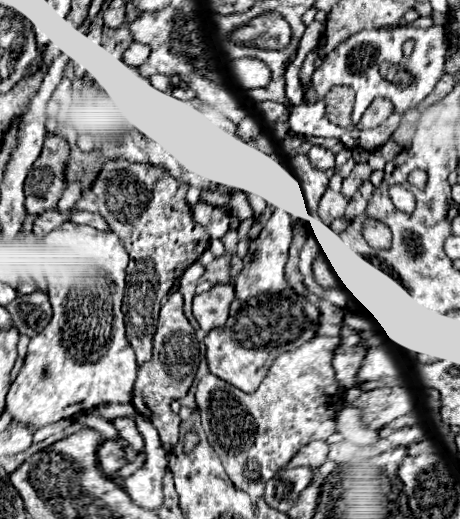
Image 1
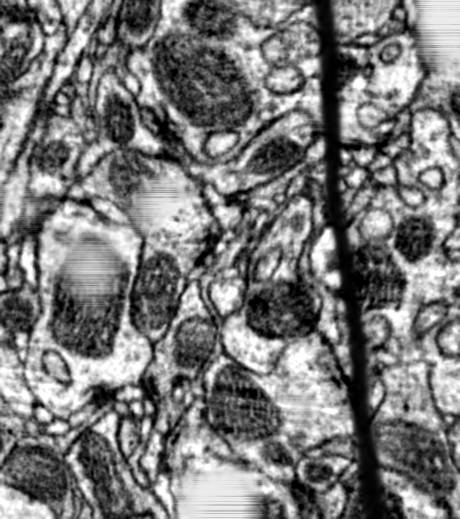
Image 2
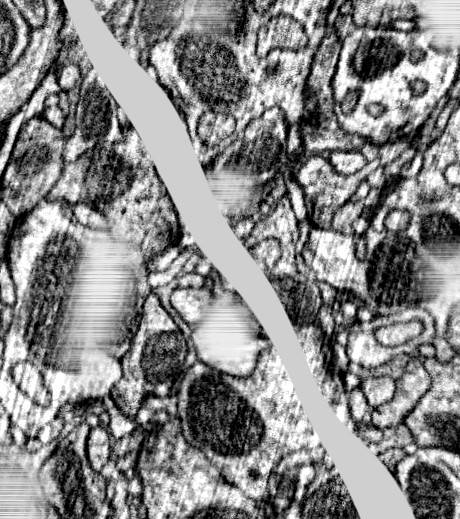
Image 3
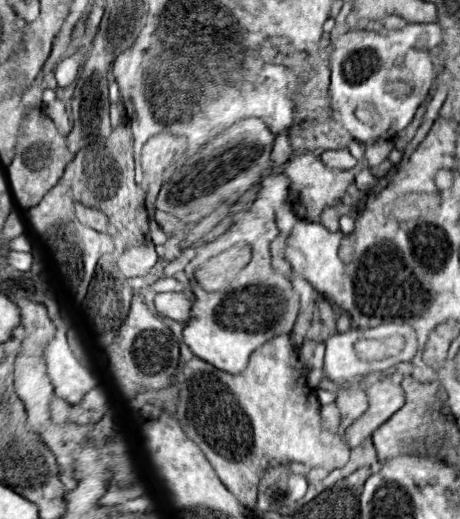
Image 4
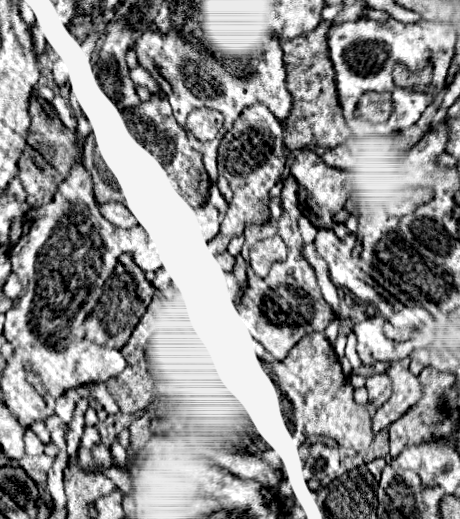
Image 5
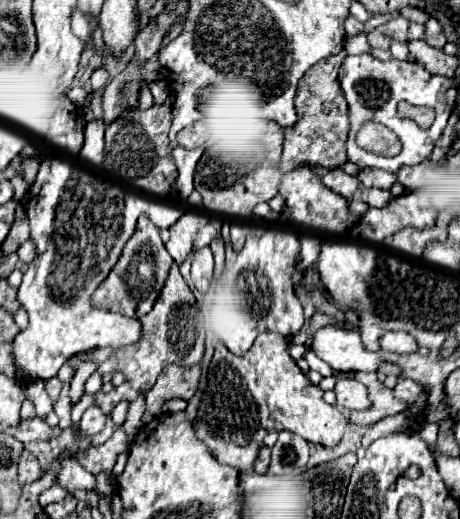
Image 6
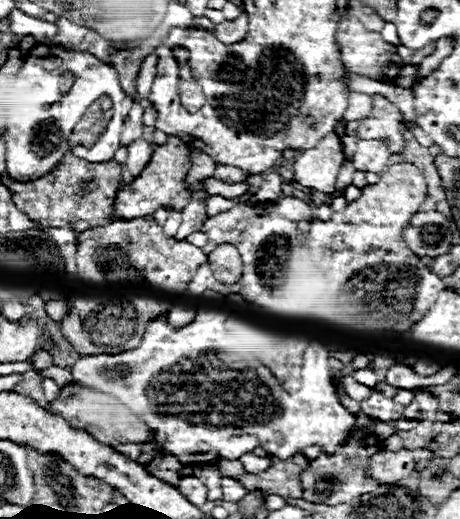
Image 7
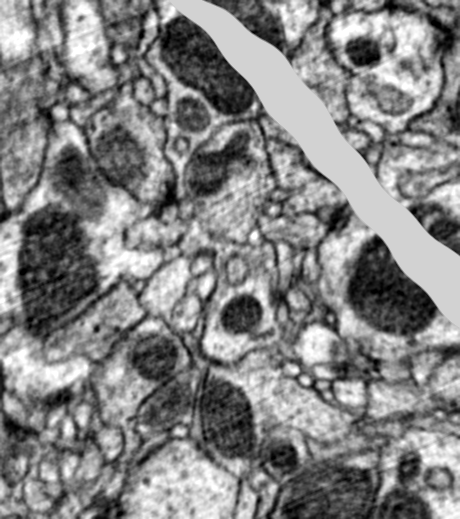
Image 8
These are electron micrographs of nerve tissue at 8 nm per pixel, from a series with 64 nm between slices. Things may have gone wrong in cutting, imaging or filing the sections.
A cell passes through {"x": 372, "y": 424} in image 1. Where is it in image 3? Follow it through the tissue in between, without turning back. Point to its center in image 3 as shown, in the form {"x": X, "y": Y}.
{"x": 378, "y": 391}

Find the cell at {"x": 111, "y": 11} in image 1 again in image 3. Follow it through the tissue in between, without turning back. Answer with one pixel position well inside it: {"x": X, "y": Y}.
{"x": 124, "y": 13}

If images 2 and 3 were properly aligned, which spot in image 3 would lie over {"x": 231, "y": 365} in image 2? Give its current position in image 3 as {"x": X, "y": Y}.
{"x": 207, "y": 373}

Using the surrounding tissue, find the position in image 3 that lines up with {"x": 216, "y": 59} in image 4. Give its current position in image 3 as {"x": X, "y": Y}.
{"x": 238, "y": 43}

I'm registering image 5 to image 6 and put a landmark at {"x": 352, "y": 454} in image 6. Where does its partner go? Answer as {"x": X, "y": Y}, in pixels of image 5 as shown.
{"x": 379, "y": 456}

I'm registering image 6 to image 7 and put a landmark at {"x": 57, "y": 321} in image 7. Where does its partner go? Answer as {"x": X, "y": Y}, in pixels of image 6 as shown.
{"x": 135, "y": 90}

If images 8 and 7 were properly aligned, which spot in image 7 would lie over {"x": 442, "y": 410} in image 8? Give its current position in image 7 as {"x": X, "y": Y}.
{"x": 398, "y": 78}

